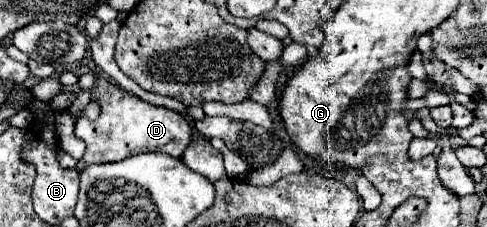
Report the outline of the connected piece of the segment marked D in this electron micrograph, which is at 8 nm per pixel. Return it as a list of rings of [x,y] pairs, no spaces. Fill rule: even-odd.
[[[95,75],[91,99],[101,107],[99,117],[95,121],[81,117],[75,123],[75,135],[87,143],[87,151],[83,155],[85,163],[113,163],[147,151],[161,151],[171,157],[181,157],[187,143],[191,141],[193,129],[183,115],[167,107],[151,105],[133,93],[121,91],[101,75]]]

